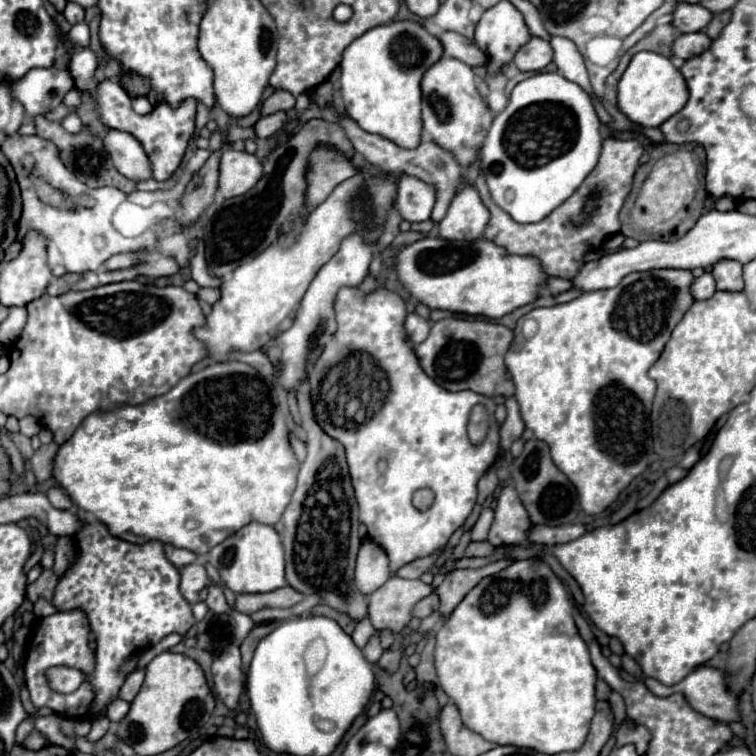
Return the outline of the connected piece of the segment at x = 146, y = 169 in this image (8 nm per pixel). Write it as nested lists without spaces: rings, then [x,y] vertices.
[[[108,130],[104,136],[104,148],[110,154],[116,170],[130,180],[146,180],[152,176],[148,156],[140,142],[128,132]]]

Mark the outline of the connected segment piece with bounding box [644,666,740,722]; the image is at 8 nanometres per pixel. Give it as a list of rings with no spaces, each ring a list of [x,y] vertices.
[[[698,666],[692,674],[688,674],[688,678],[684,678],[676,686],[664,686],[654,678],[646,678],[644,684],[656,696],[670,696],[680,692],[696,712],[708,718],[722,722],[734,722],[740,718],[738,698],[726,688],[722,672],[716,668]]]

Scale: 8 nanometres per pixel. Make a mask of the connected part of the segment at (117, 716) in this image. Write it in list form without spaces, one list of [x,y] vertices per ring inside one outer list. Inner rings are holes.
[[[116,698],[116,700],[114,700],[110,706],[108,706],[106,716],[108,716],[112,722],[120,722],[120,720],[126,716],[128,708],[130,708],[130,704],[128,704],[128,702],[124,702],[124,700]]]

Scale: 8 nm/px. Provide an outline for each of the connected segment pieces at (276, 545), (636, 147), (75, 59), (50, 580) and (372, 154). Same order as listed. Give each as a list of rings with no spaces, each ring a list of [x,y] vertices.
[[[252,522],[240,528],[236,534],[216,544],[208,552],[206,560],[220,572],[222,582],[236,594],[272,592],[288,584],[284,578],[284,548],[280,542],[280,534],[266,524]]]
[[[604,138],[596,168],[588,174],[588,178],[578,186],[578,190],[568,200],[564,200],[552,214],[548,214],[544,220],[536,224],[518,224],[504,210],[500,210],[488,194],[484,174],[478,174],[476,190],[484,206],[490,210],[490,222],[486,226],[484,238],[496,242],[498,246],[504,246],[508,254],[536,256],[542,264],[544,274],[570,280],[584,266],[582,258],[586,256],[586,252],[590,252],[592,248],[600,248],[604,238],[610,238],[612,234],[620,232],[618,214],[630,192],[632,176],[644,152],[646,142],[640,142],[636,138],[632,140]]]
[[[76,48],[76,50],[70,50],[72,52],[72,62],[70,62],[70,74],[76,82],[76,88],[82,92],[82,90],[88,90],[92,92],[96,88],[94,84],[94,70],[96,70],[96,56],[90,48]]]
[[[44,570],[40,574],[40,578],[34,584],[28,586],[26,596],[32,602],[36,602],[40,596],[44,596],[44,598],[50,600],[52,598],[52,592],[54,592],[54,574],[52,574],[52,570]]]
[[[338,116],[338,124],[342,126],[342,130],[346,132],[348,140],[352,142],[354,150],[364,156],[370,164],[378,166],[384,174],[410,174],[410,176],[416,176],[432,186],[436,186],[436,206],[432,210],[432,220],[434,222],[440,222],[448,210],[448,204],[452,200],[452,196],[456,194],[456,186],[460,182],[460,174],[462,174],[462,168],[460,164],[454,160],[454,156],[446,150],[442,150],[436,142],[422,142],[418,148],[412,148],[412,150],[406,150],[406,148],[400,148],[396,146],[392,140],[384,138],[384,136],[378,136],[378,134],[370,134],[370,132],[364,132],[350,116]]]

